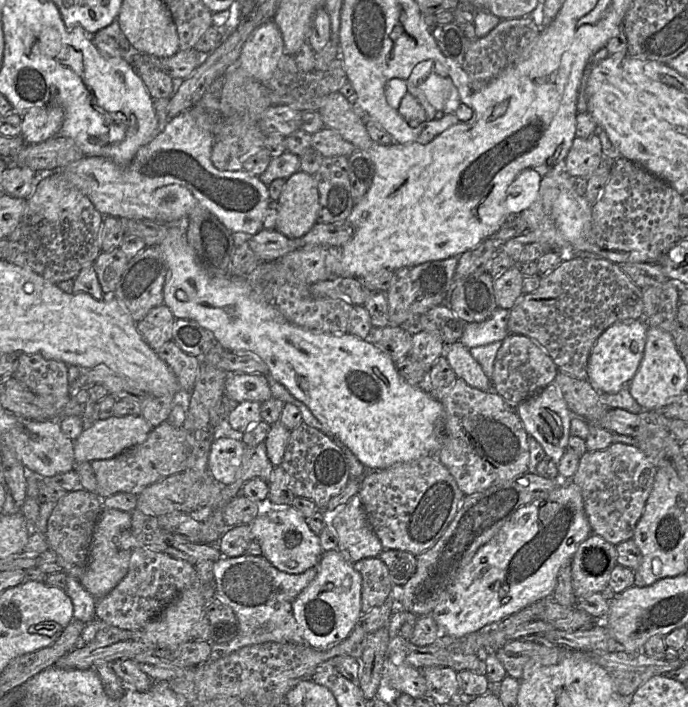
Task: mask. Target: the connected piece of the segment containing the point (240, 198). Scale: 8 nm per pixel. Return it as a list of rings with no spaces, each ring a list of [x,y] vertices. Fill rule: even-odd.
[[[190,110],[170,119],[166,126],[147,144],[143,145],[127,165],[119,165],[102,156],[84,156],[58,172],[75,185],[103,216],[126,219],[149,219],[170,223],[186,220],[196,208],[204,208],[215,215],[233,234],[244,232],[253,236],[263,227],[266,210],[271,201],[268,186],[257,176],[243,169],[220,170],[211,161],[215,137],[200,128]]]

